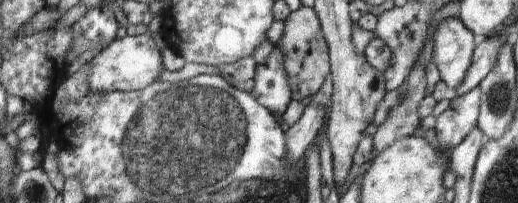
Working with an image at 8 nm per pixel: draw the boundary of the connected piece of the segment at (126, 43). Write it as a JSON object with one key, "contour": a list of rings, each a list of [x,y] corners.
{"contour":[[[144,31],[141,35],[114,39],[106,48],[101,49],[94,60],[88,64],[90,91],[136,91],[146,88],[154,81],[158,81],[164,70],[161,52],[154,43],[154,31]]]}

